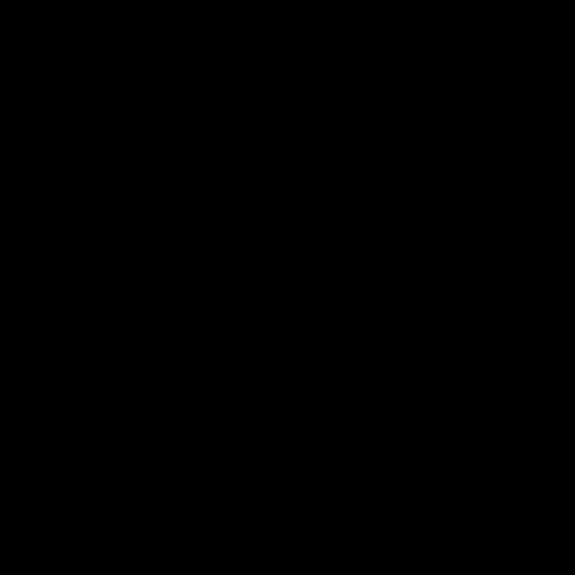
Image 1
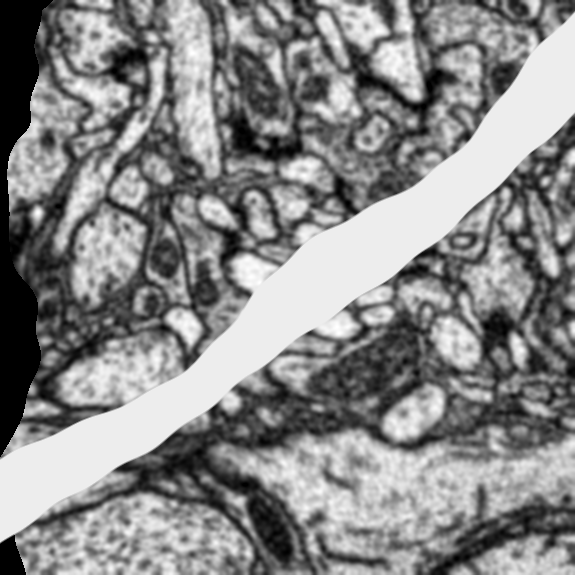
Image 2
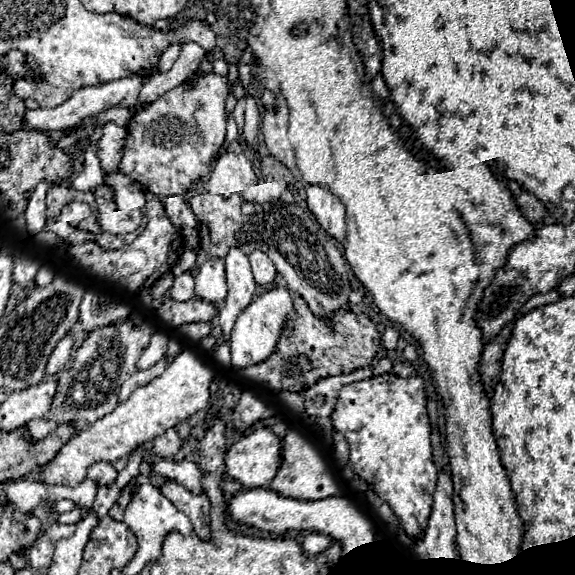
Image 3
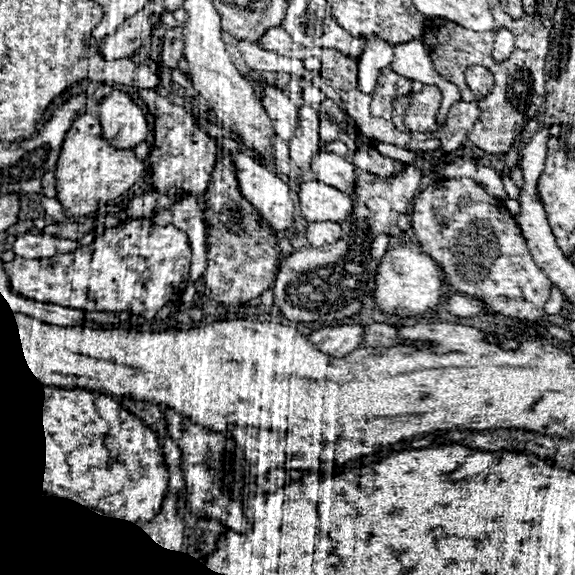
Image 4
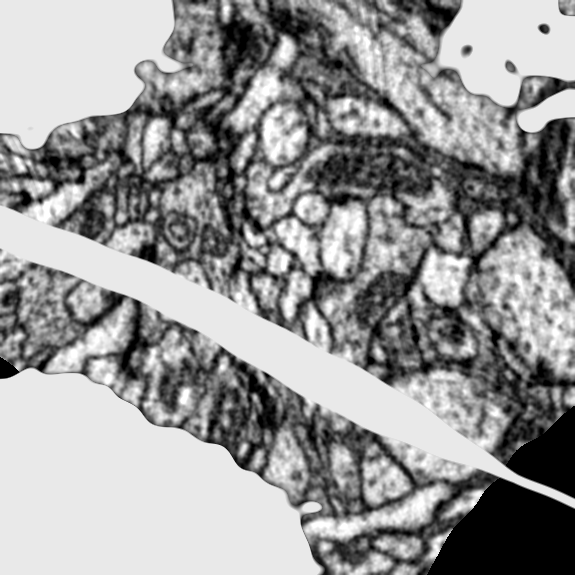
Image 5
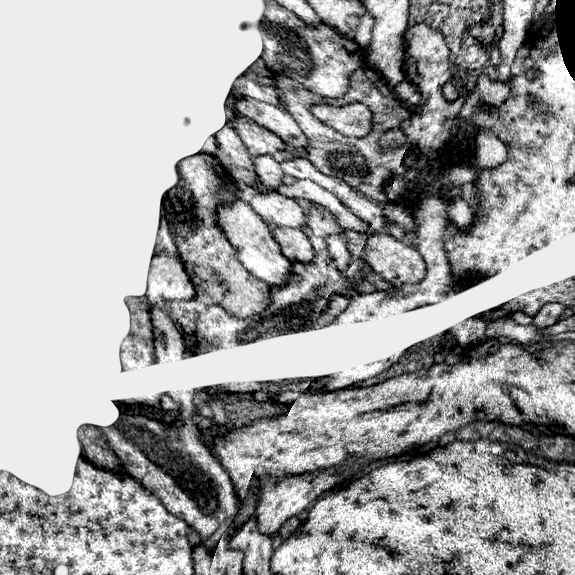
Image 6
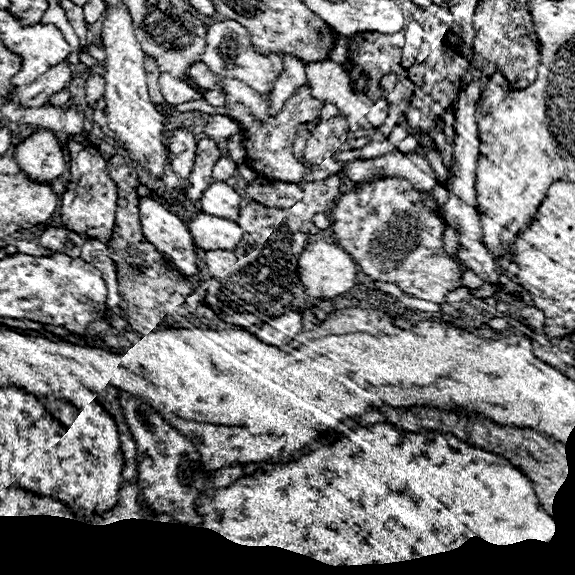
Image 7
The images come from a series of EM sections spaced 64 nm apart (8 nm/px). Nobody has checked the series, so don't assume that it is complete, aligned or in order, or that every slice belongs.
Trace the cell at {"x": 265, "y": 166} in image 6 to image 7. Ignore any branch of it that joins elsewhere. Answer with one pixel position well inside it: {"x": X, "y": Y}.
{"x": 220, "y": 201}

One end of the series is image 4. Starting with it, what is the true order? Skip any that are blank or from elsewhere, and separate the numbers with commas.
4, 7, 3, 2, 5, 6

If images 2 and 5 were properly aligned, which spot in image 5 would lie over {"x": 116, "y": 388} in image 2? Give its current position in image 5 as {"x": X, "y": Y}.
{"x": 557, "y": 308}

